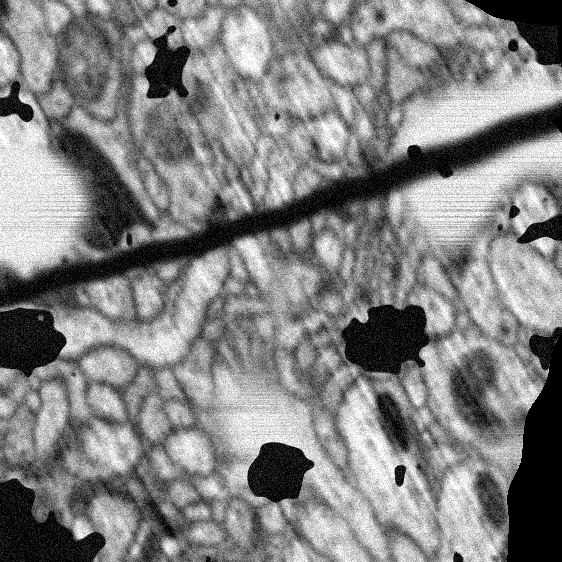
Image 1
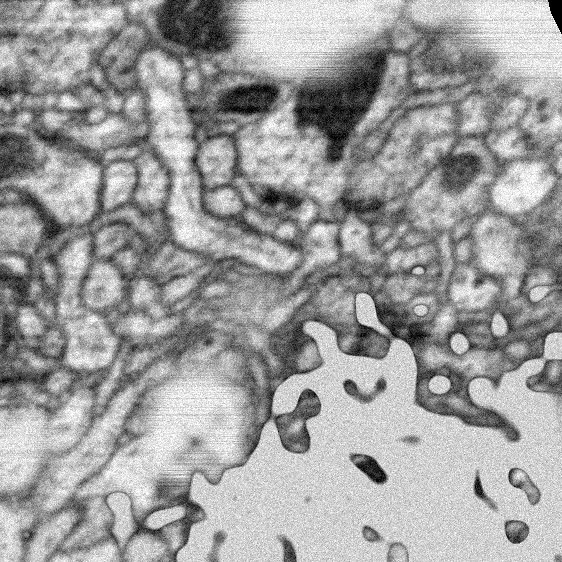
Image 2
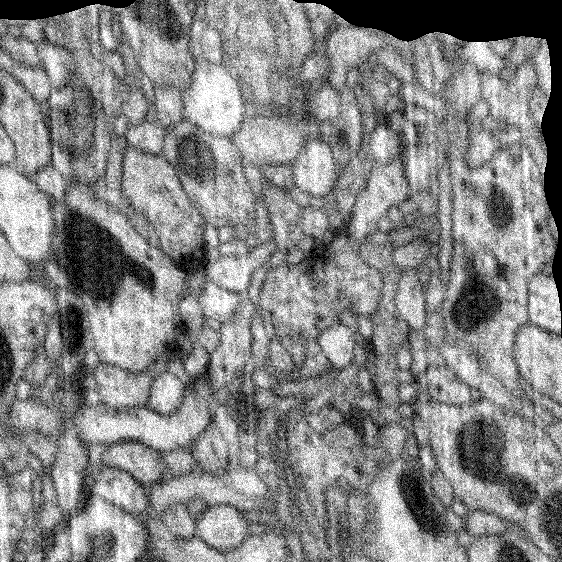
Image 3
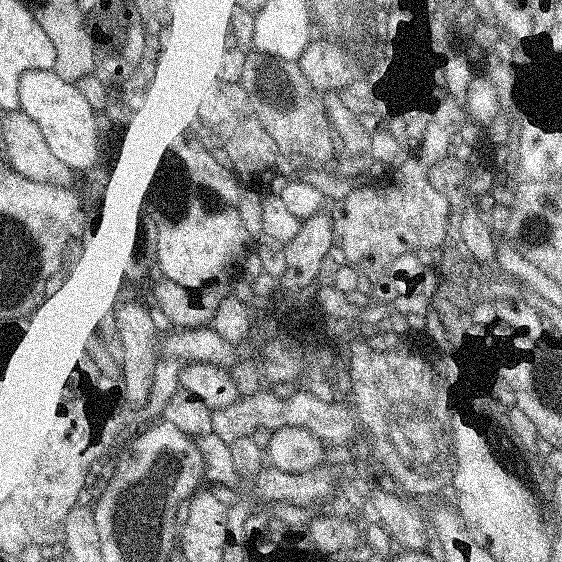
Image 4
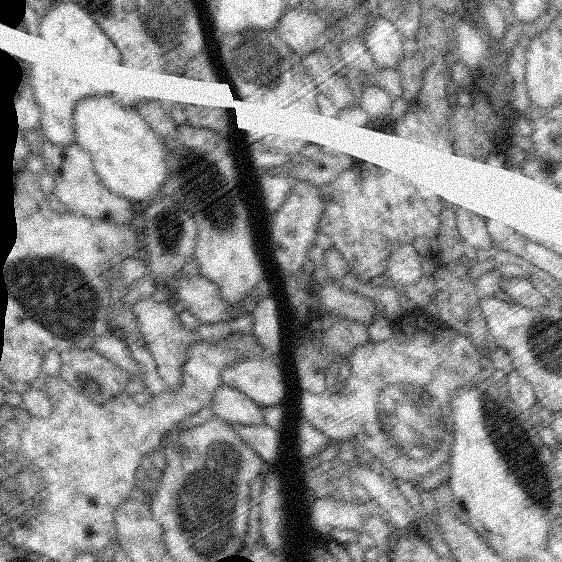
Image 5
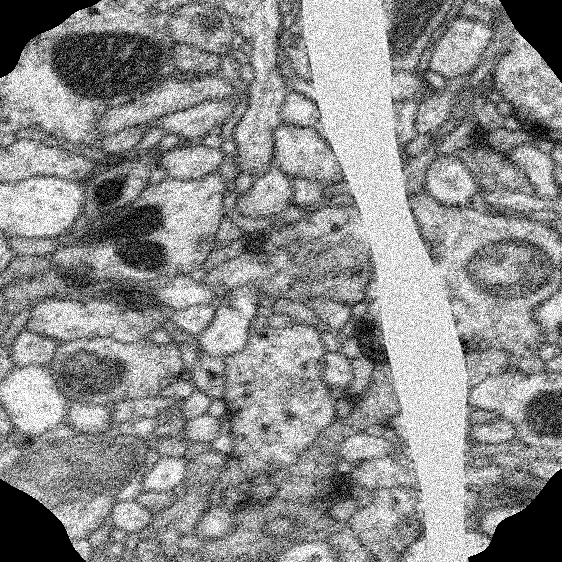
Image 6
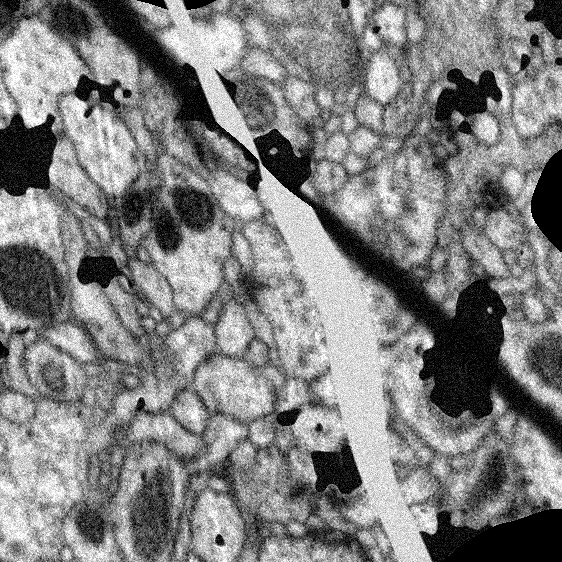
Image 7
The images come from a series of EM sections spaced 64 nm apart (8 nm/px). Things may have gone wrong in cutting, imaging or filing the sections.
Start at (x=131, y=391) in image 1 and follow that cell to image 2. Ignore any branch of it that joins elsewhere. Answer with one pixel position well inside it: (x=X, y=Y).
(x=153, y=225)

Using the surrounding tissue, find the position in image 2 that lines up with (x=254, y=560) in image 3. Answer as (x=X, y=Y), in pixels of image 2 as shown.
(x=82, y=331)

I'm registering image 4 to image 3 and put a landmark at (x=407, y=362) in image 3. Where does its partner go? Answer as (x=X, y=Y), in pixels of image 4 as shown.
(x=473, y=289)

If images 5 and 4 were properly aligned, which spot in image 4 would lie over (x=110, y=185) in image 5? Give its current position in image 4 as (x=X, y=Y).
(x=60, y=156)

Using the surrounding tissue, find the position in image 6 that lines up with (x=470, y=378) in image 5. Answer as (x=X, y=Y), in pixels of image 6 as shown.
(x=523, y=333)

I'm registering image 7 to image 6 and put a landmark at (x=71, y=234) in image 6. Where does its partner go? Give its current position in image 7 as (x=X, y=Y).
(x=139, y=159)

